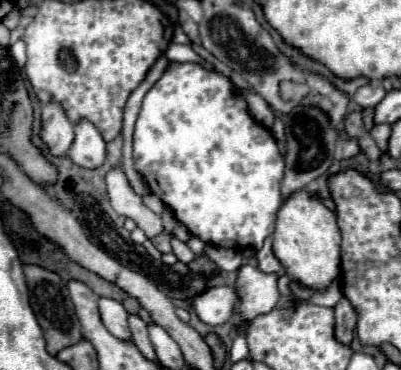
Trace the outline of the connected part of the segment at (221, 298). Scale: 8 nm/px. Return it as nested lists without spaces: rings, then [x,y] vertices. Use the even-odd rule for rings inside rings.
[[[219,286],[219,288],[209,288],[195,302],[191,302],[191,308],[199,316],[201,322],[205,324],[225,324],[235,316],[237,308],[237,296],[233,288],[229,286]]]

